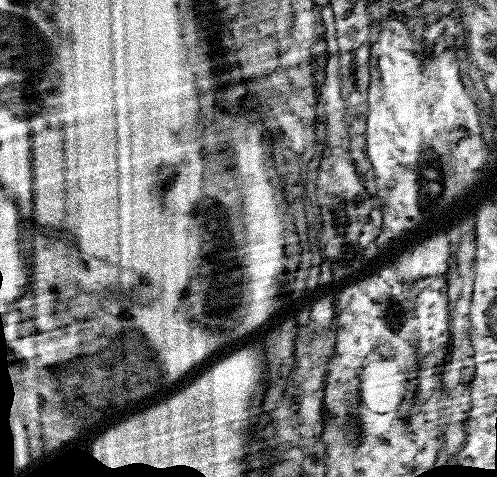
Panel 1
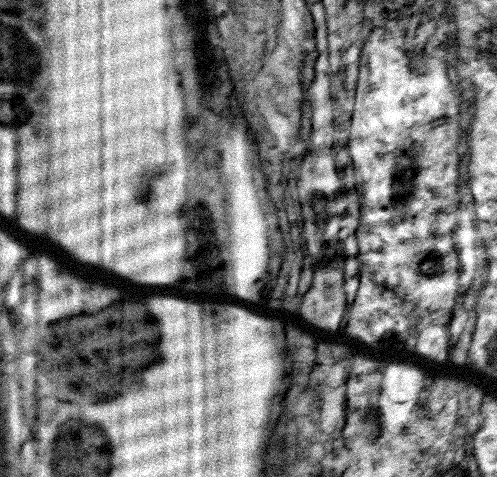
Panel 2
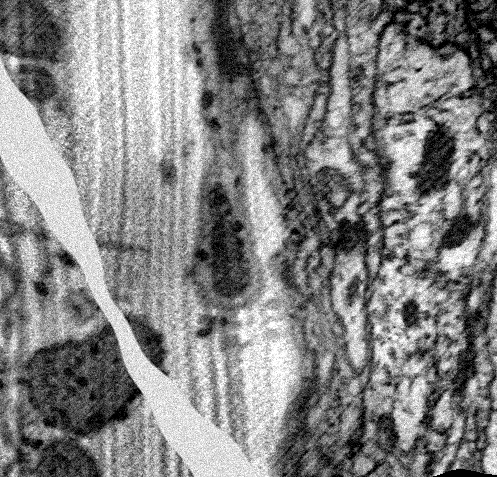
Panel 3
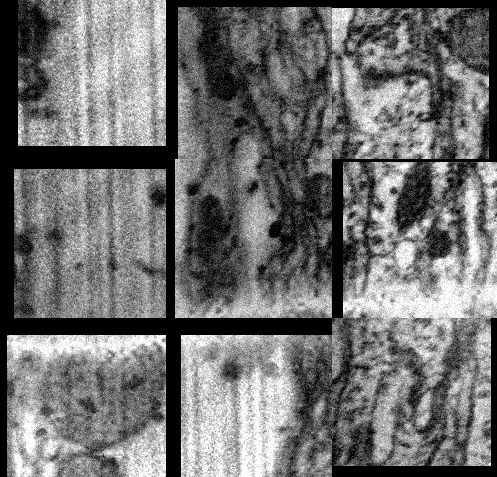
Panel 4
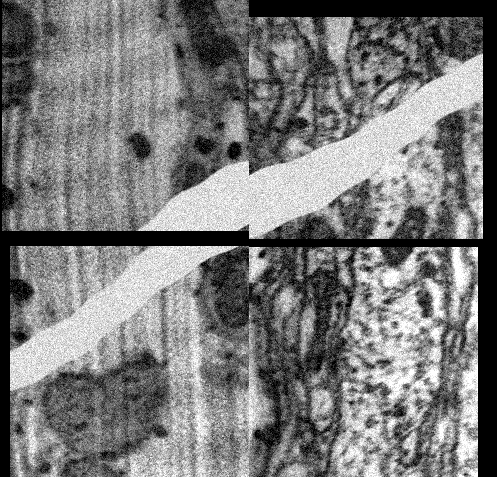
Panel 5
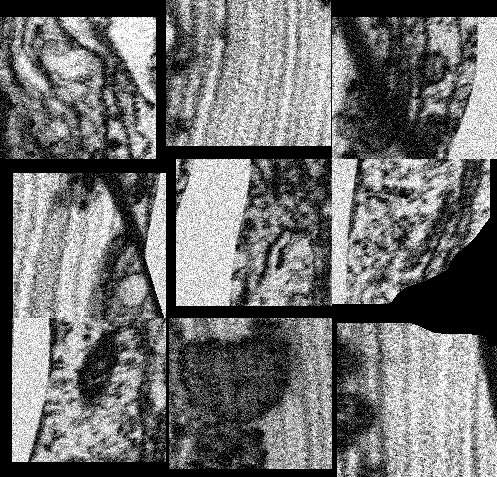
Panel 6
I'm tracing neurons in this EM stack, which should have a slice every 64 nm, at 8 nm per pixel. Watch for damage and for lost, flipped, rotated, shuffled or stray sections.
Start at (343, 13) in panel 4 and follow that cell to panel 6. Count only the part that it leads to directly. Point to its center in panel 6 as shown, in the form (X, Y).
(133, 35)

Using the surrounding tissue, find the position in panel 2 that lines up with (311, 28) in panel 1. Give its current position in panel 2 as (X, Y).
(301, 25)

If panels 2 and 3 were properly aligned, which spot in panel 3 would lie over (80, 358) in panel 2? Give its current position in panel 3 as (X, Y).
(66, 386)

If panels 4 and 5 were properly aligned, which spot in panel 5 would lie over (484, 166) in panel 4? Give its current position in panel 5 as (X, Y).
(477, 199)

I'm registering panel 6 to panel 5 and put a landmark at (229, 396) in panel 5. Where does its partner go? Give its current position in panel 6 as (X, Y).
(68, 216)

